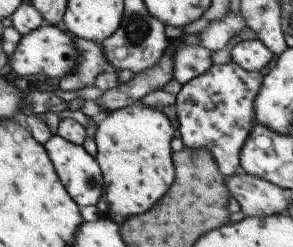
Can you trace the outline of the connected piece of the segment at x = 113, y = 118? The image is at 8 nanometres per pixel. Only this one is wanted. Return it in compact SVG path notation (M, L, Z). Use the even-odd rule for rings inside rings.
M141 102L129 107L110 111L98 124L96 137L96 162L103 174L104 193L97 202L101 216L121 225L131 216L148 212L167 192L175 179L173 150L170 142L177 136L178 130L172 127L172 122L161 110L148 108Z

